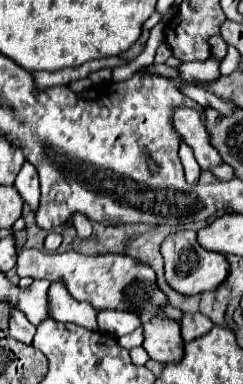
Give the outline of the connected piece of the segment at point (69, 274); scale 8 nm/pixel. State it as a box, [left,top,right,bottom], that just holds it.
[16,250,168,320]

